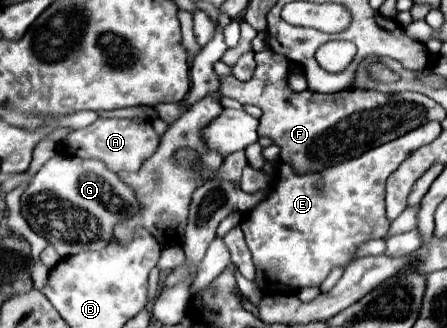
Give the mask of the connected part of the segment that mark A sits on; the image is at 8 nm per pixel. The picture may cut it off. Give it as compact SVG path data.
M98 118L94 124L72 130L62 138L62 146L66 148L68 154L76 154L80 158L96 158L104 162L112 172L122 172L122 170L132 170L136 172L142 162L154 154L158 148L160 136L154 132L152 124L142 120L116 120L116 118Z

